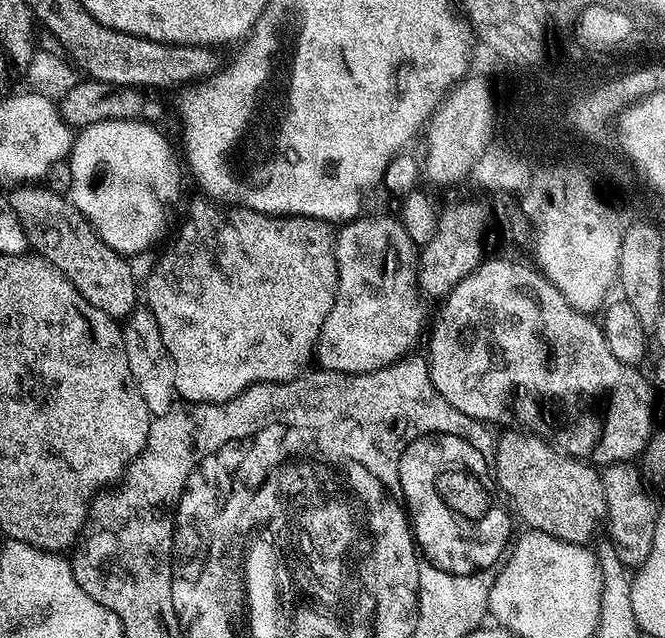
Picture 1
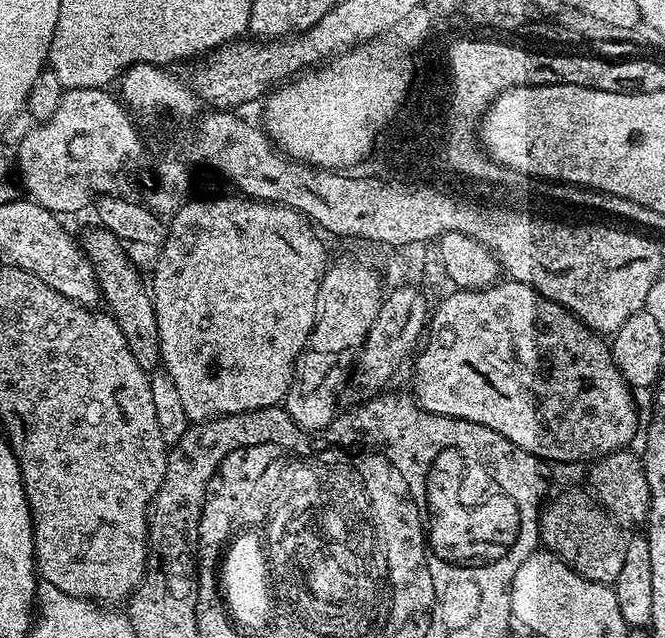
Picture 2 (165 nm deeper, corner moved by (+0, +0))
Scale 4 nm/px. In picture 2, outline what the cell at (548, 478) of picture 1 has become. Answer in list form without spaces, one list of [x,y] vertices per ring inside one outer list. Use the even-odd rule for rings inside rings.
[[[587,491],[584,492],[564,492],[547,501],[549,504],[544,513],[538,516],[540,544],[569,564],[582,578],[612,586],[618,574],[622,574],[622,561],[626,558],[625,529],[608,515],[605,508],[592,501]]]

